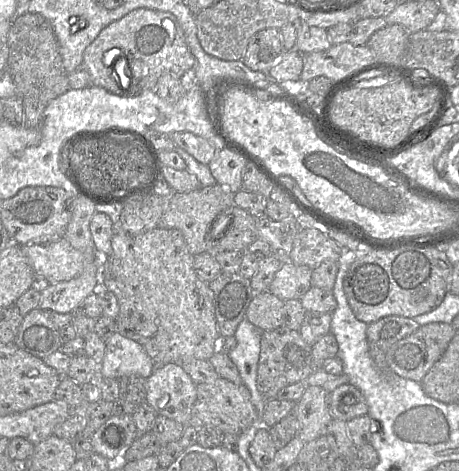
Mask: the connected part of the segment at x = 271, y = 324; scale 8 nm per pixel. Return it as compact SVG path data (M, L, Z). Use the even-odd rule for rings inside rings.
M270 291L255 293L246 317L261 331L272 331L284 325L284 301Z

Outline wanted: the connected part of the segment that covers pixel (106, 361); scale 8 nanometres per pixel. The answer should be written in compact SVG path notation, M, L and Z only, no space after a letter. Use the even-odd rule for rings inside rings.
M116 331L106 342L106 352L99 365L99 378L119 379L137 375L147 379L156 365L137 342Z

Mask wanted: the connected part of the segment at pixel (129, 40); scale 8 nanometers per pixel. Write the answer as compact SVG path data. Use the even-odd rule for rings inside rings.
M138 8L102 29L84 50L82 63L88 69L91 86L101 87L119 96L136 96L145 90L152 90L163 73L180 78L195 67L195 57L173 14ZM111 49L119 49L120 55L114 58L111 66L106 66L102 61L103 56Z

